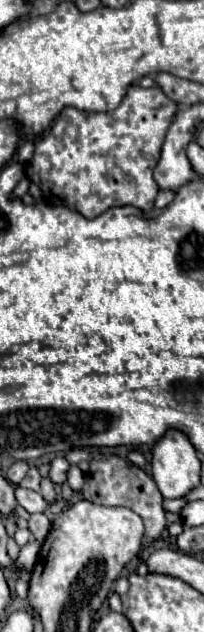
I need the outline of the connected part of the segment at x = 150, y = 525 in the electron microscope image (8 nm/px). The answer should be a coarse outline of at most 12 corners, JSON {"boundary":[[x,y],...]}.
{"boundary":[[91,461],[83,499],[135,511],[145,537],[167,527],[163,497],[141,467]]}

